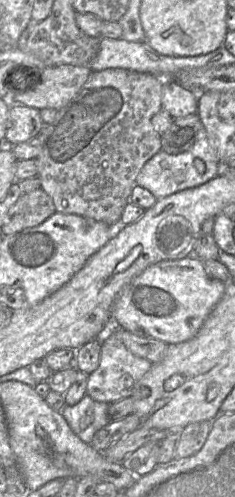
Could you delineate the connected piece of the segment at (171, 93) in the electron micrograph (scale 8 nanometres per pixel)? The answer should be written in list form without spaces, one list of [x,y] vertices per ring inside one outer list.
[[[163,80],[162,109],[174,119],[198,114],[198,98],[174,80]]]

